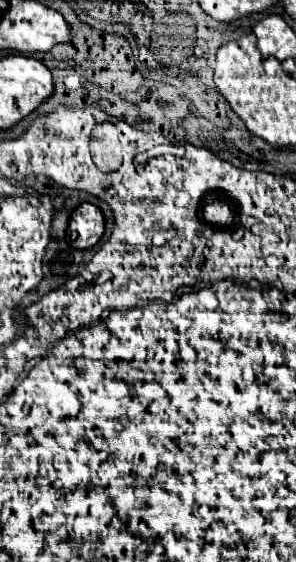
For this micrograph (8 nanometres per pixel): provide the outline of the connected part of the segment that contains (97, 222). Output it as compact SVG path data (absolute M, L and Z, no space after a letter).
M92 203L78 205L70 215L66 233L72 233L72 237L74 237L74 239L68 239L72 247L76 247L76 249L94 247L104 233L104 217L102 217L100 209Z

